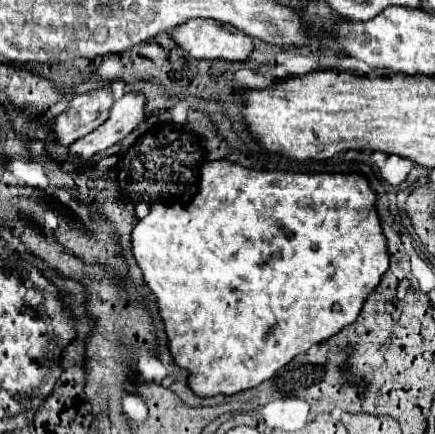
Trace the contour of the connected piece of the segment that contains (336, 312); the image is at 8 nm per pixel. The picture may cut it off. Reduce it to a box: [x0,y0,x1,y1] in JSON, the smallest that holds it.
[132,160,388,396]

